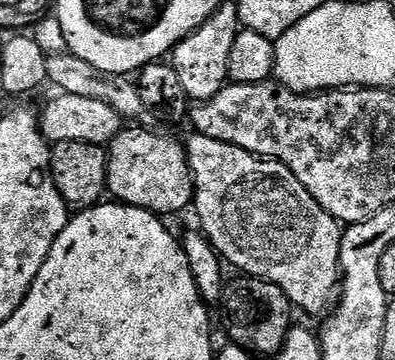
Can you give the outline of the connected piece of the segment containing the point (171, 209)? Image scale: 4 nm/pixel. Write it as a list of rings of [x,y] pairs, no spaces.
[[[120,131],[107,151],[107,190],[118,202],[129,207],[140,207],[160,217],[175,215],[186,207],[188,210],[195,201],[195,177],[187,160],[186,146],[167,135],[154,135],[151,131]]]

